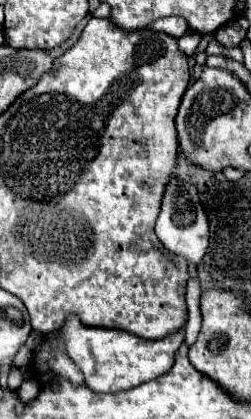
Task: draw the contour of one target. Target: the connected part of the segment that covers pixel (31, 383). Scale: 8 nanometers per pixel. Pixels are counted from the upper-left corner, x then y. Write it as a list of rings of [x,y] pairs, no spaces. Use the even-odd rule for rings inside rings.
[[[24,380],[17,390],[18,398],[23,403],[28,403],[34,399],[41,390],[41,385],[36,380]]]

